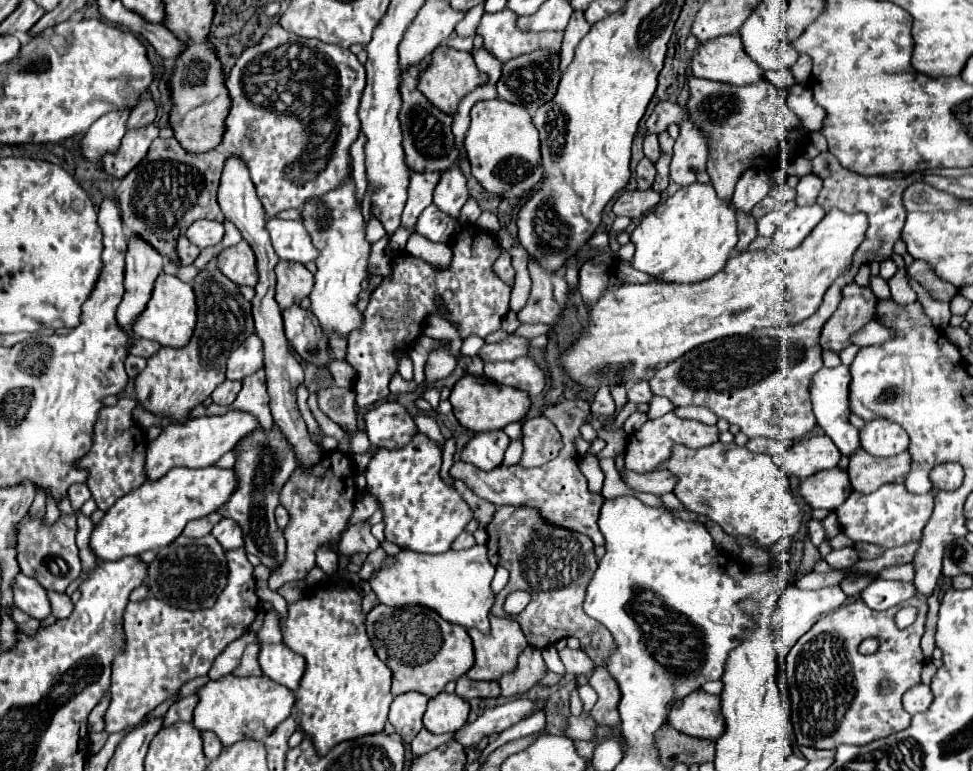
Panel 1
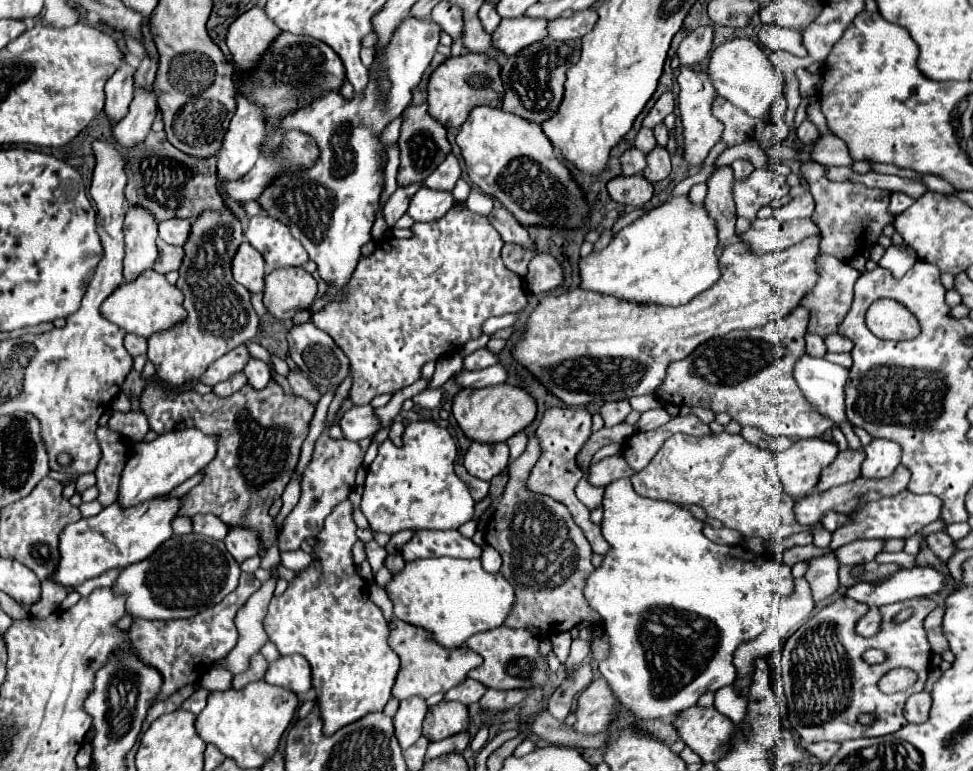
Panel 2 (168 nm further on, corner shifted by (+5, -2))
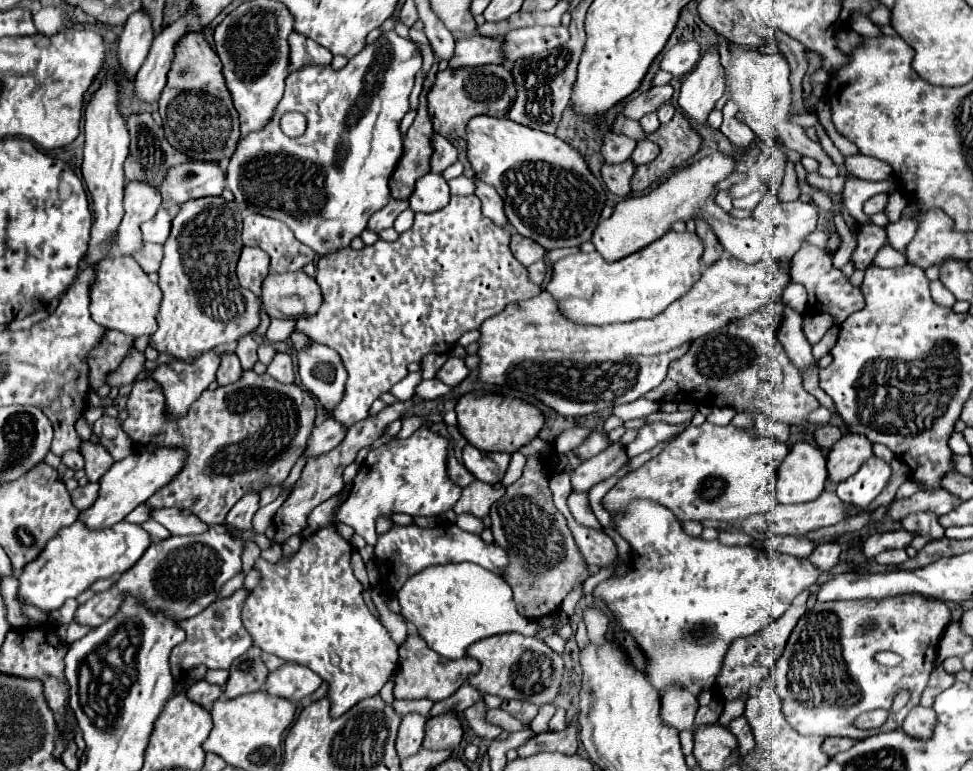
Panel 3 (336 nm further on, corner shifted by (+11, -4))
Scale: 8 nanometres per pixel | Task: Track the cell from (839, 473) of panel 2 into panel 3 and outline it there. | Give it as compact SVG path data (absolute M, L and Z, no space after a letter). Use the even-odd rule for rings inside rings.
M845 434L827 454L827 470L831 482L841 482L855 474L859 466L873 456L873 444L863 434Z

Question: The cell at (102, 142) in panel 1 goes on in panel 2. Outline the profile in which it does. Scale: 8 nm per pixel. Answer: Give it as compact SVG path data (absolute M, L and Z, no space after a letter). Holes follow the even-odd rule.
M125 62L105 84L105 114L111 124L117 124L129 112L129 104L133 100L133 72L135 68Z

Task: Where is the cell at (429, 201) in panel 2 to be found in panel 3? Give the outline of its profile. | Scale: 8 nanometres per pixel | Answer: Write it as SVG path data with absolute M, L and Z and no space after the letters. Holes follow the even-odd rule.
M425 174L417 180L415 192L409 198L413 212L437 212L449 202L449 186L441 174Z

